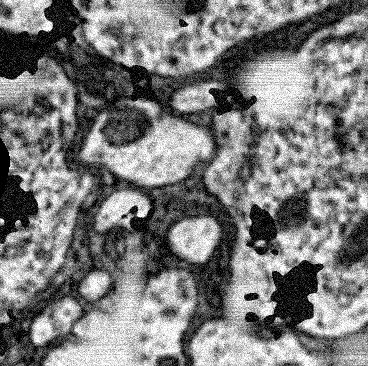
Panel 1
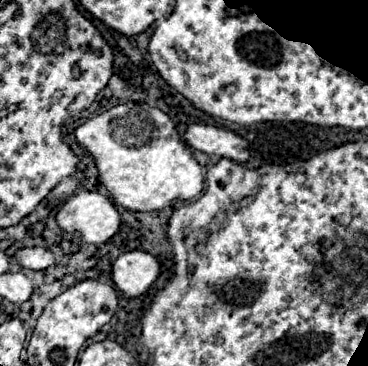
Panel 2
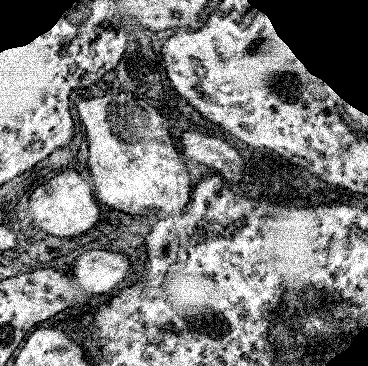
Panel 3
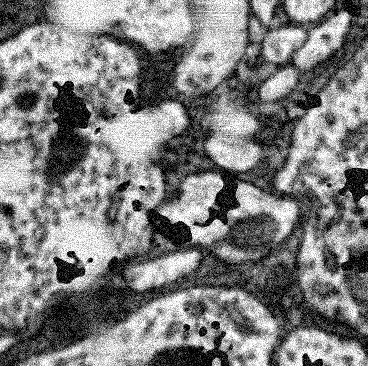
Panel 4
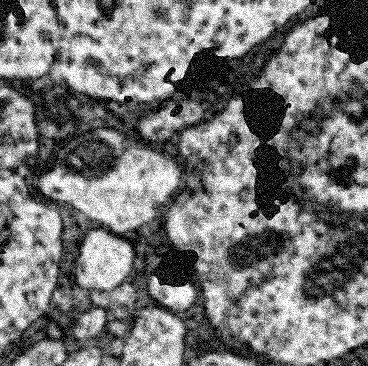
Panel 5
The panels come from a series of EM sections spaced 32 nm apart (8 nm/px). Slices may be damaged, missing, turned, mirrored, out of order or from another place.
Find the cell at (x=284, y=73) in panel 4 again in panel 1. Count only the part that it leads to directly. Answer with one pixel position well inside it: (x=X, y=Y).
(x=95, y=285)

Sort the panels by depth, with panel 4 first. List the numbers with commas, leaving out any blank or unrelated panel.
4, 1, 2, 3, 5

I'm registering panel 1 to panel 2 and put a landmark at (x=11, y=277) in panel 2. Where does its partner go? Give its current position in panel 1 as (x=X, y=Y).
(x=88, y=318)

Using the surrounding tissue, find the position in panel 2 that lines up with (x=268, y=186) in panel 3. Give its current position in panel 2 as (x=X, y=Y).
(x=273, y=151)

